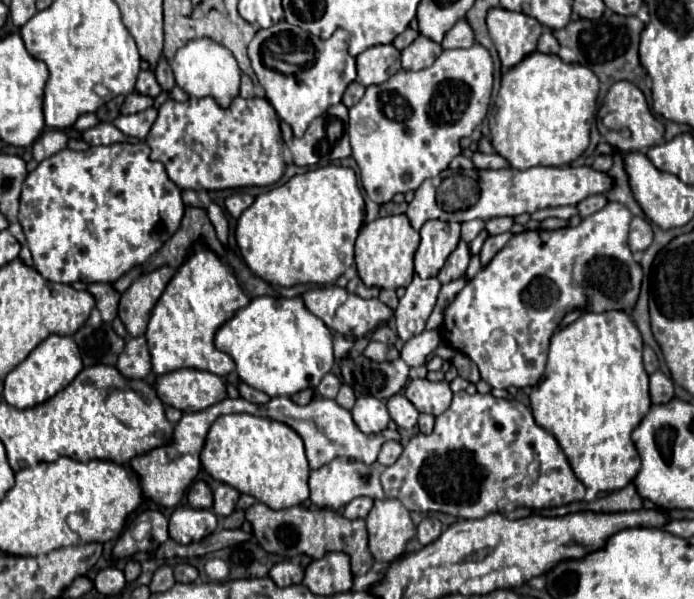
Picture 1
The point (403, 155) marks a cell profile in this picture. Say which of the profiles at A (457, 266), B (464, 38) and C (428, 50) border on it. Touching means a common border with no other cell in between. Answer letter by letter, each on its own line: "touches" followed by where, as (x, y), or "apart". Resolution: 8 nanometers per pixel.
A: apart
B: touches (459, 48)
C: touches (425, 67)

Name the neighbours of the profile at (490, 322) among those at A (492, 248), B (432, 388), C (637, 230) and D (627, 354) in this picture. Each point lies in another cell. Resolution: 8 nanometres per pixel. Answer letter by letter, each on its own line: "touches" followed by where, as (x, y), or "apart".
A: touches (497, 253)
B: apart
C: touches (627, 238)
D: touches (546, 361)

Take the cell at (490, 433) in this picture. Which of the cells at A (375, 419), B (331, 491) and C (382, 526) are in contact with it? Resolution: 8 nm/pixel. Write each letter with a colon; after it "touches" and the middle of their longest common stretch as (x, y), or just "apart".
A: apart
B: touches (380, 483)
C: touches (399, 502)

